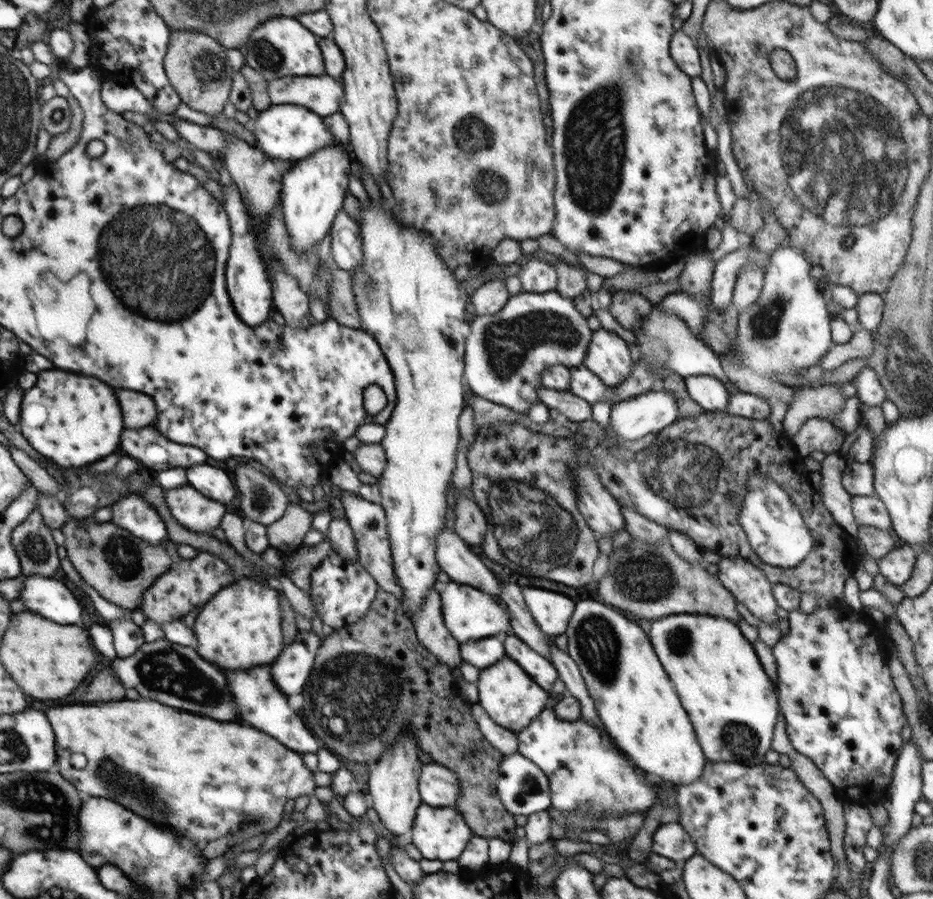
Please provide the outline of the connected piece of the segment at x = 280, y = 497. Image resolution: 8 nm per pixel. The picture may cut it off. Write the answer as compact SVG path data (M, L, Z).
M250 464L235 470L232 482L237 488L240 510L246 519L264 526L276 522L291 502L282 485L271 476L265 476Z

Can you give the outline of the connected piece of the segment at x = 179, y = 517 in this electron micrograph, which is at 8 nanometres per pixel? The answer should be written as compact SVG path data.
M190 485L167 489L165 501L171 515L188 530L212 534L227 513L221 502L210 500Z

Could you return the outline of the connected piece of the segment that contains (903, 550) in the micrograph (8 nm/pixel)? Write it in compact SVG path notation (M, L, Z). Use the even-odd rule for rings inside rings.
M899 544L894 550L878 559L879 573L897 587L901 587L913 573L917 556L908 544Z

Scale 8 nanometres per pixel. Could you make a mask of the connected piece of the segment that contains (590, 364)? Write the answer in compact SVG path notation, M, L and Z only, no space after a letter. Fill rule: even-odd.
M602 328L593 332L584 367L596 374L604 385L618 387L630 375L632 366L631 352L624 339Z

